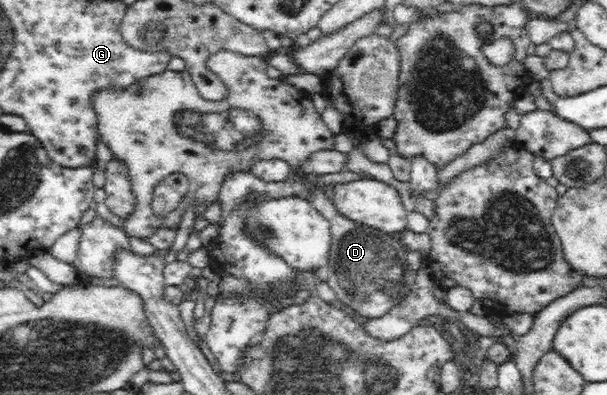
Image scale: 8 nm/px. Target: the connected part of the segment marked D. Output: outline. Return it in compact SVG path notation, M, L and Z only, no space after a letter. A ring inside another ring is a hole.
M322 190L312 192L309 195L309 202L328 219L331 225L332 241L326 282L333 290L336 301L346 303L346 306L354 306L354 310L362 311L362 315L366 315L366 319L380 318L403 302L413 290L417 272L408 268L406 262L408 249L400 242L400 234L386 233L343 217Z

